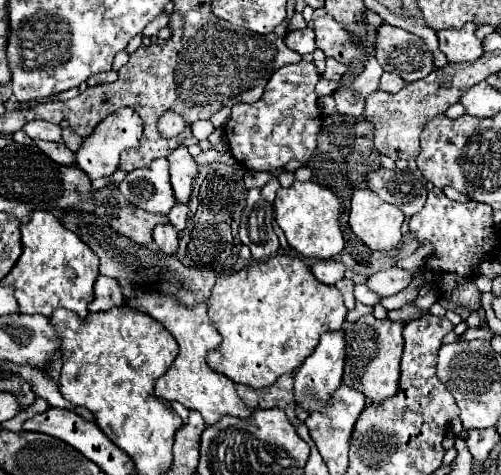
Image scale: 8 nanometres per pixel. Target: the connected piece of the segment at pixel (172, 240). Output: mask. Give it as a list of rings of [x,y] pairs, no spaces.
[[[168,222],[154,228],[154,244],[164,254],[174,254],[178,250],[178,230]]]

